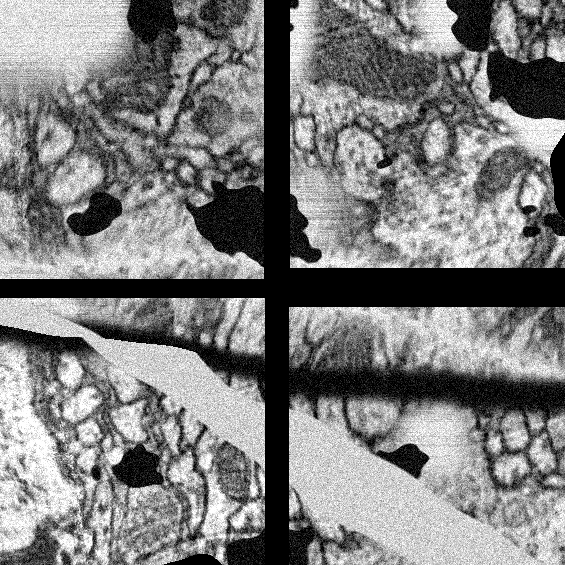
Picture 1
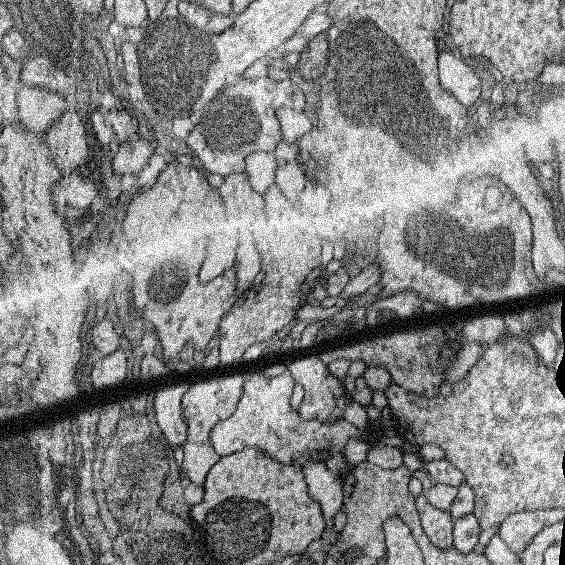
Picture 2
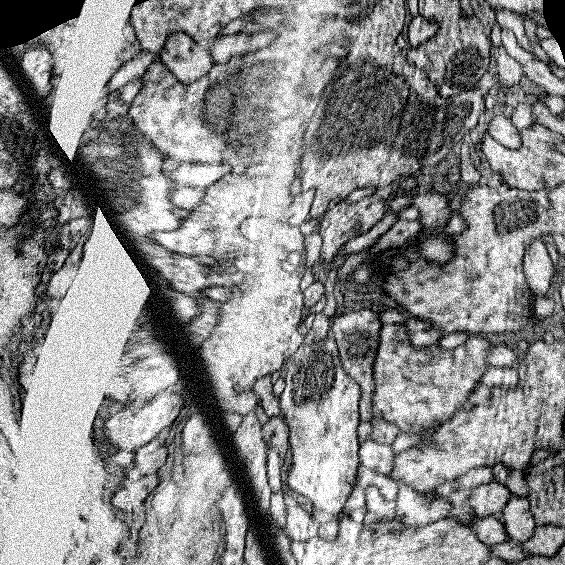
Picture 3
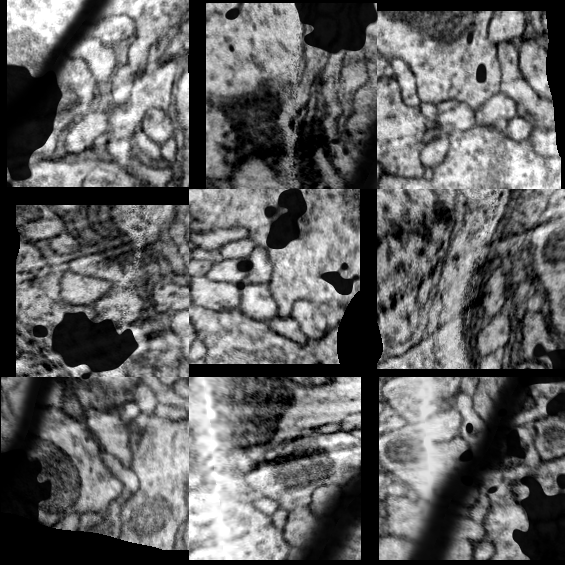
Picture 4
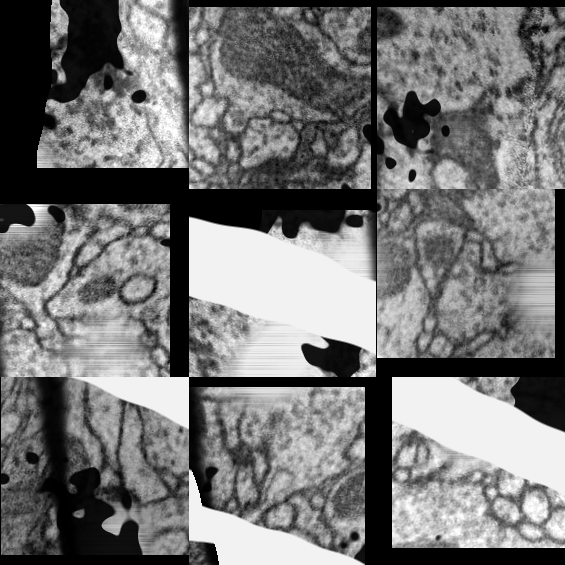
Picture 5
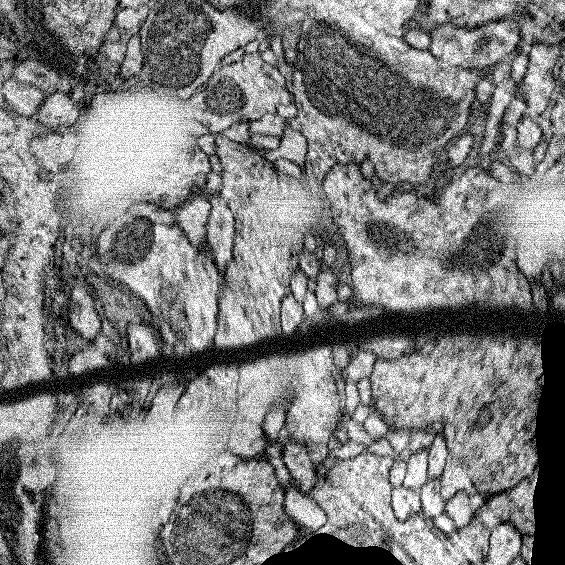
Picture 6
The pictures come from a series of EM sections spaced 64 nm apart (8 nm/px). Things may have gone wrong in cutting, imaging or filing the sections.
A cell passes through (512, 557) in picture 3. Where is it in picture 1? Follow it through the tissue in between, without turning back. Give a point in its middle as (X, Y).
(554, 480)

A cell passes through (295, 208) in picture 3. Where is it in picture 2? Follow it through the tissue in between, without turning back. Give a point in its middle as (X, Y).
(315, 198)

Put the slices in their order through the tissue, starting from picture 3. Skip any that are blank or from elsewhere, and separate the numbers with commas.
3, 5, 1, 6, 4, 2

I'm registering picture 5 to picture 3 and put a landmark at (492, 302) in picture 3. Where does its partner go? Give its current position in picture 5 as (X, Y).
(541, 240)

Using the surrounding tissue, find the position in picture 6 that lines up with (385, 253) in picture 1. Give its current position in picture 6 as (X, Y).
(369, 304)

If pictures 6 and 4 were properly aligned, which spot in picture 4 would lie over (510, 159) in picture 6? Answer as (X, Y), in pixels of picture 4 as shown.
(136, 149)

